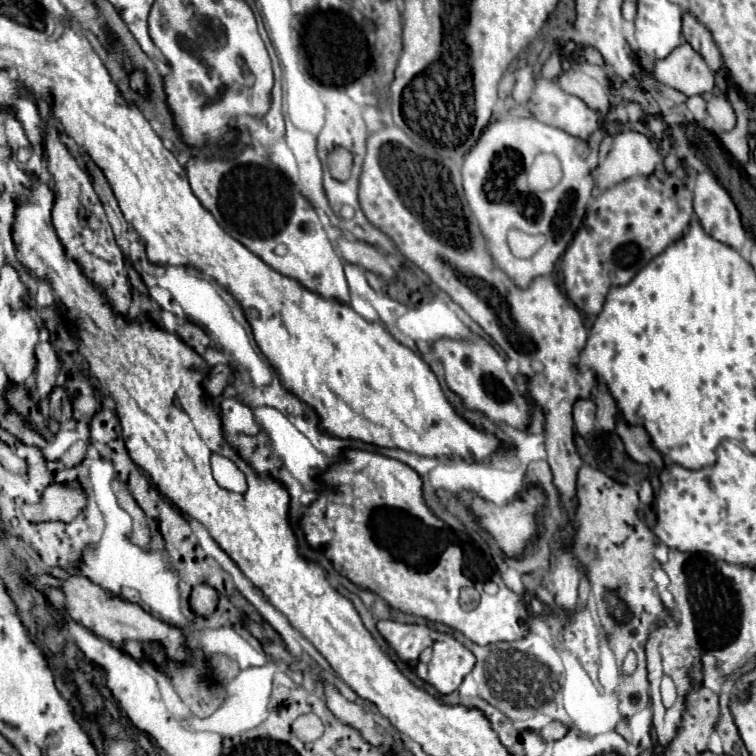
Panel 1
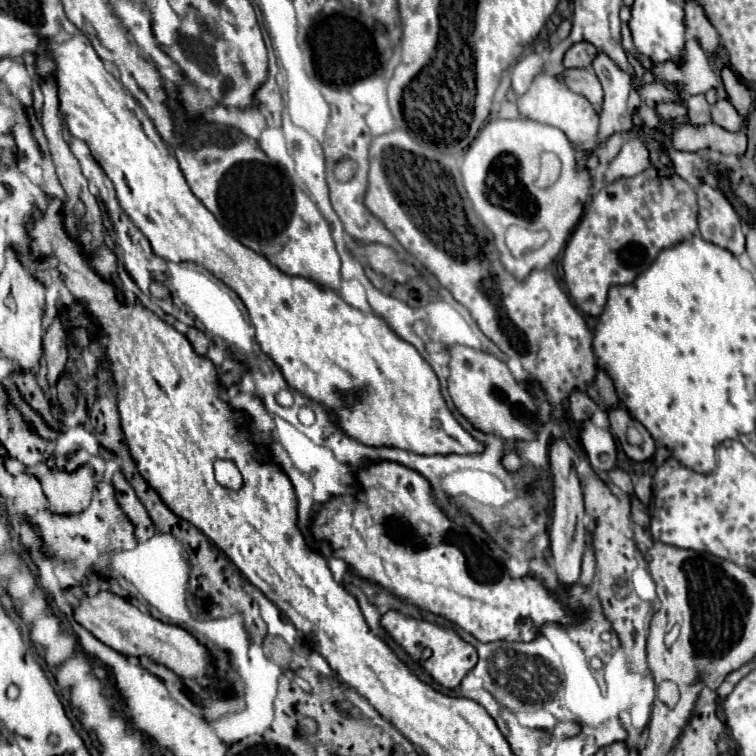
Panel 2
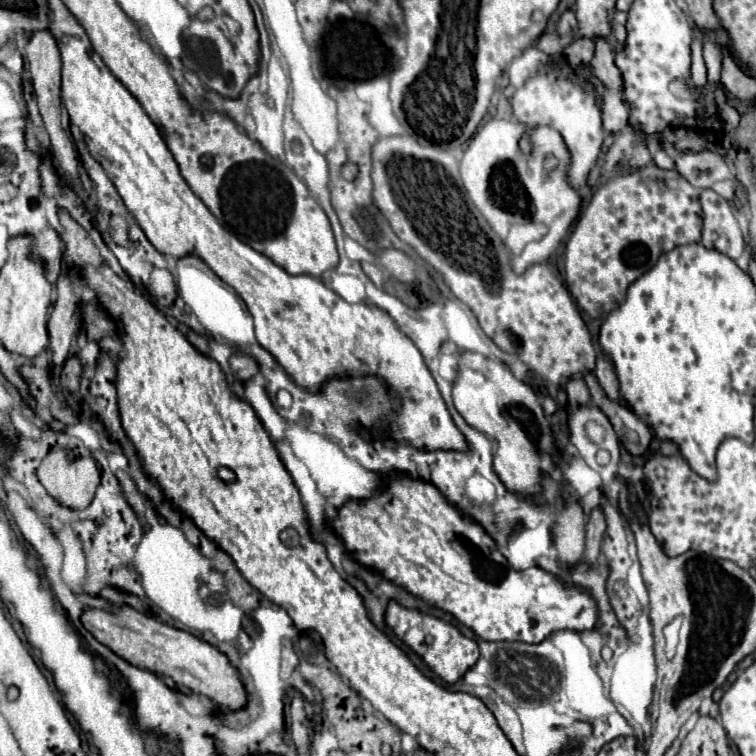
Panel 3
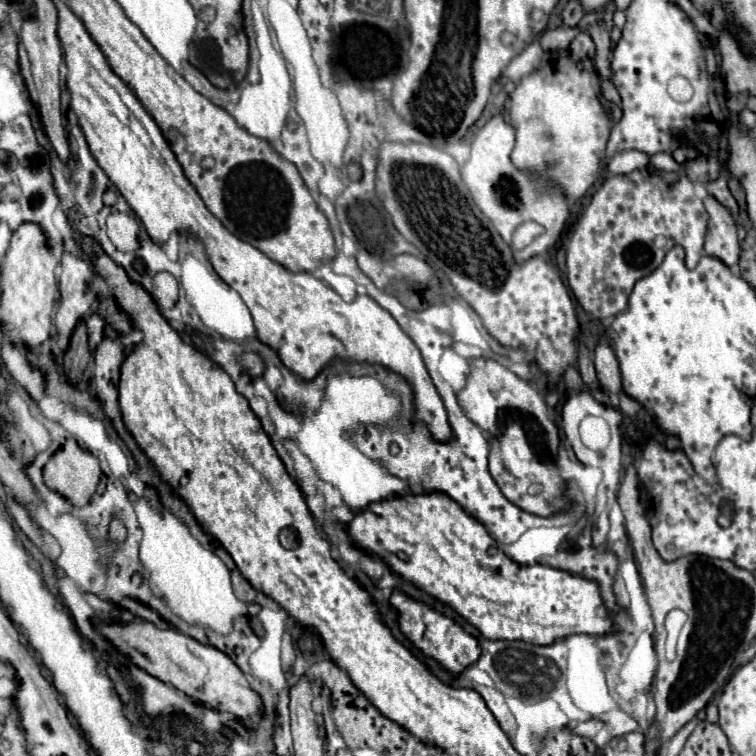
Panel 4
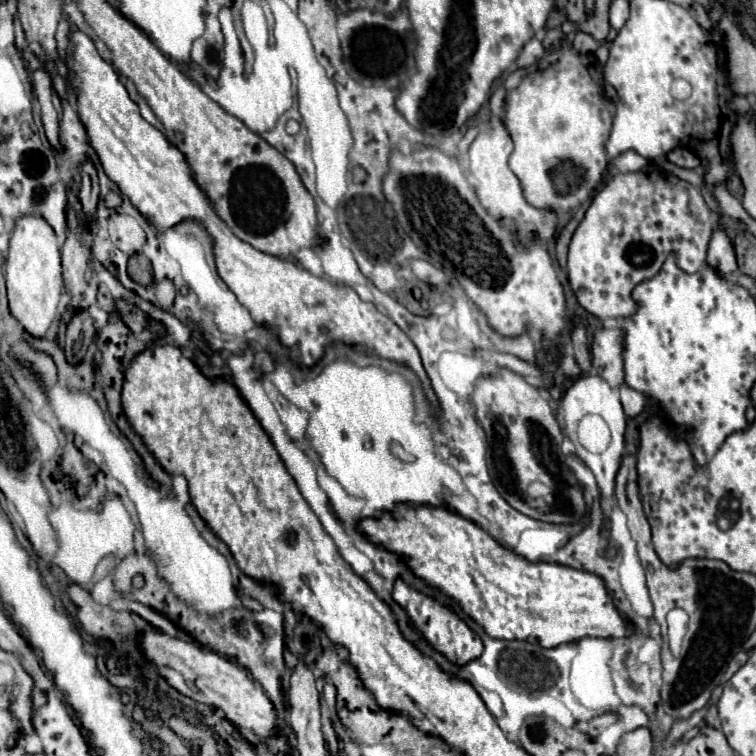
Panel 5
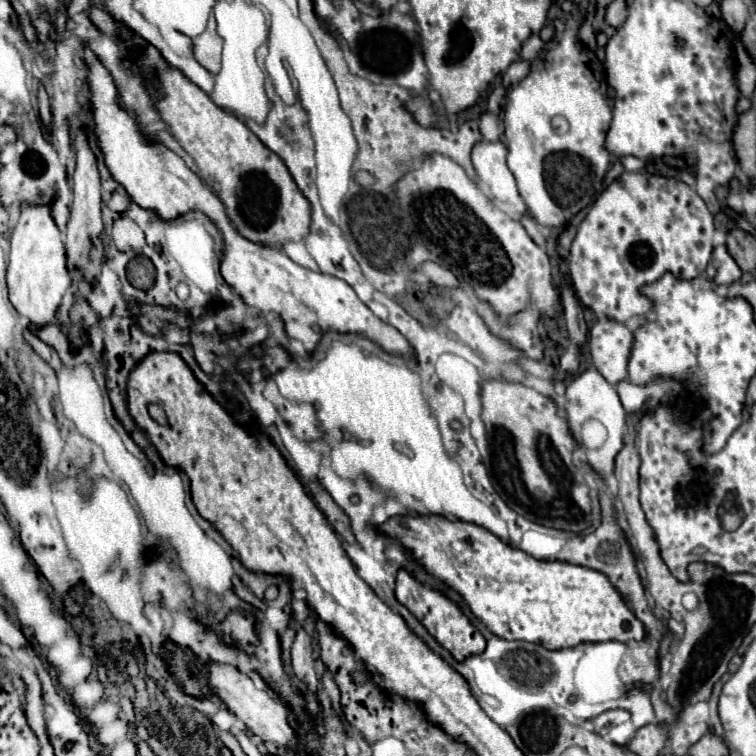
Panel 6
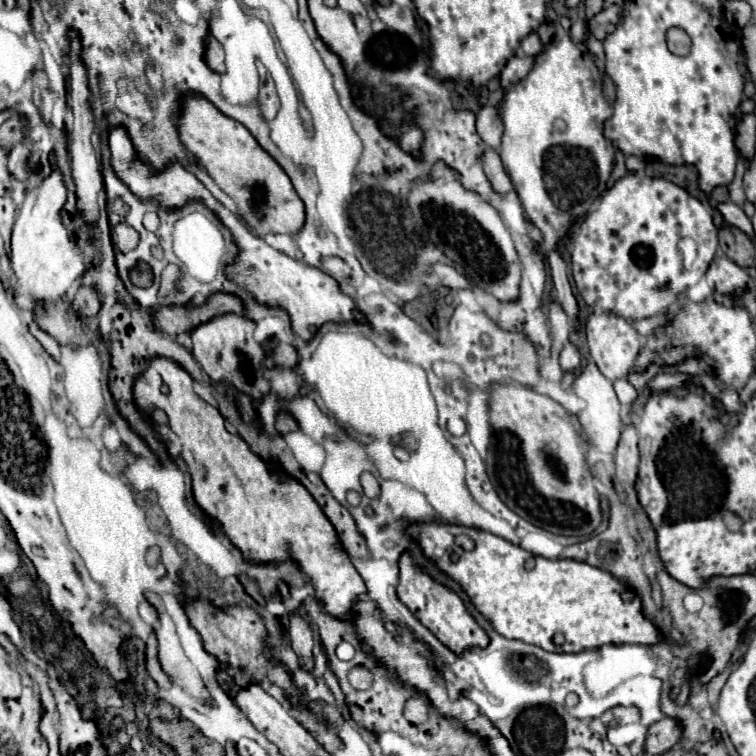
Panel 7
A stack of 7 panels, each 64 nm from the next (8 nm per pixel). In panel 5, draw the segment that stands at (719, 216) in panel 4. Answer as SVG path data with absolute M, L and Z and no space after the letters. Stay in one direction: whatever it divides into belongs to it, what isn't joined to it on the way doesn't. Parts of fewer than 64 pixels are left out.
M716 230L712 234L710 246L708 246L708 266L716 268L716 272L720 272L720 276L724 276L724 278L728 278L730 274L734 274L738 270L732 242L720 230Z

